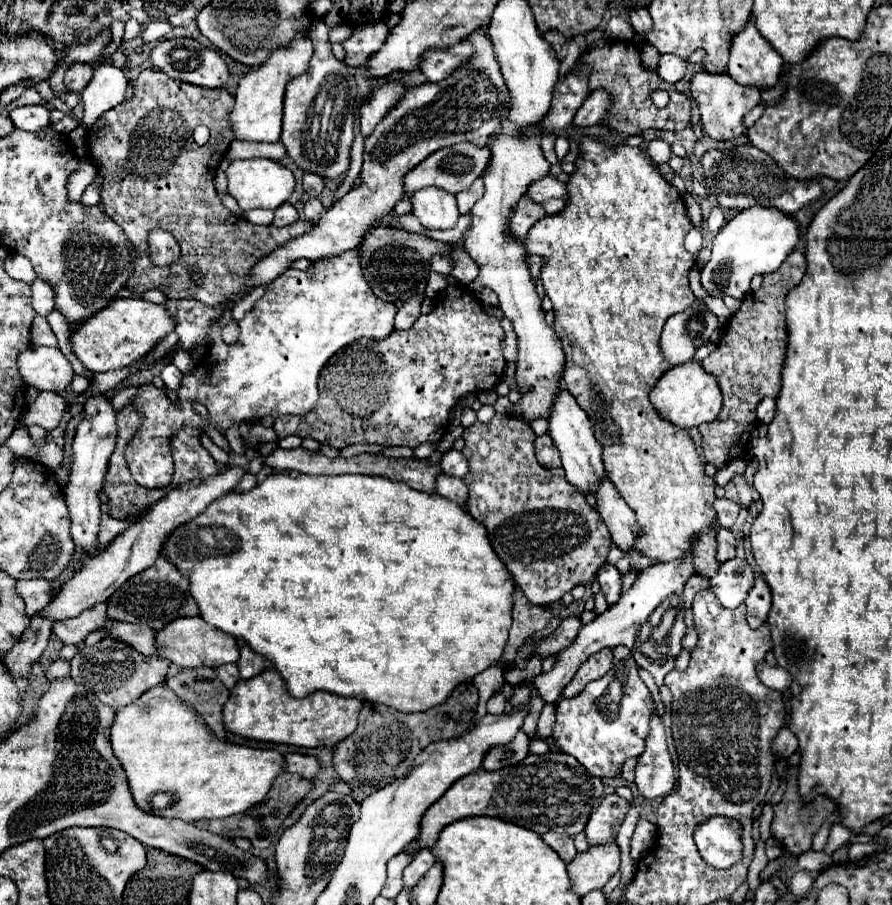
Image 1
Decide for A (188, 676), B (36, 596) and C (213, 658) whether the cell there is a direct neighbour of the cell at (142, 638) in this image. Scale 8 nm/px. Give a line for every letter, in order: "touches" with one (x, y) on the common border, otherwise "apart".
A: apart
B: apart
C: touches (155, 643)

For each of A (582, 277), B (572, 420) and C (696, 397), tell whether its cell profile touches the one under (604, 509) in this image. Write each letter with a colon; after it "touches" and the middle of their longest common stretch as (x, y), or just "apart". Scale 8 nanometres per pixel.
A: touches (629, 507)
B: touches (599, 484)
C: apart

